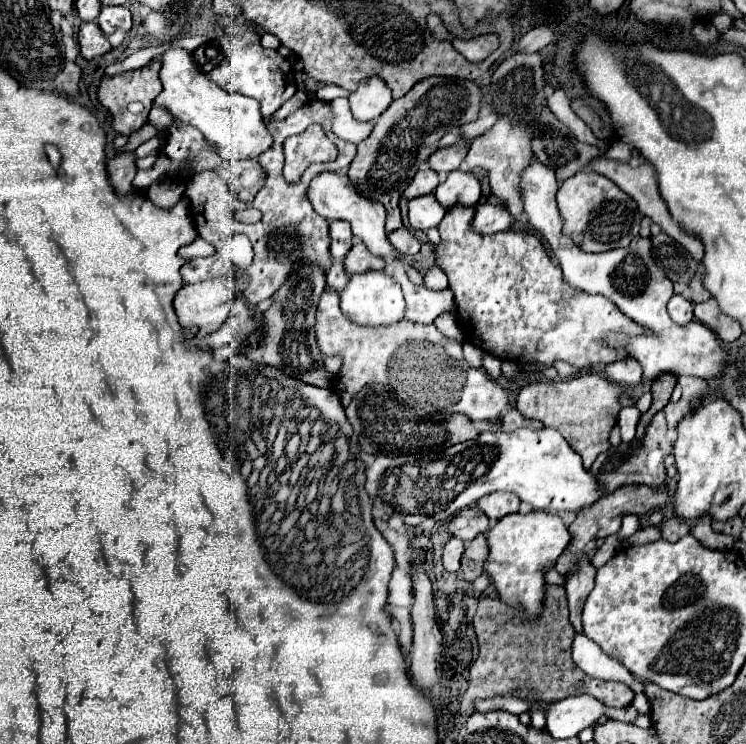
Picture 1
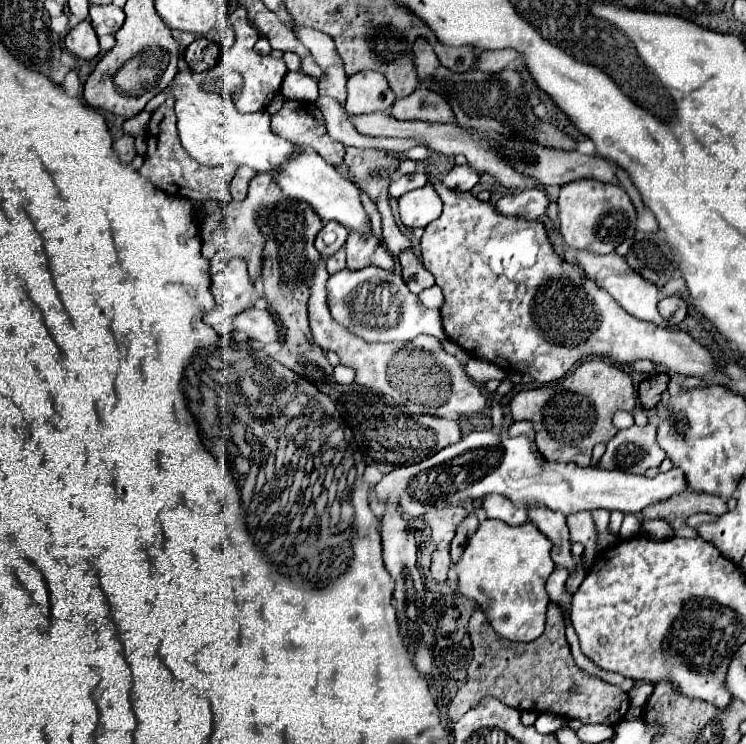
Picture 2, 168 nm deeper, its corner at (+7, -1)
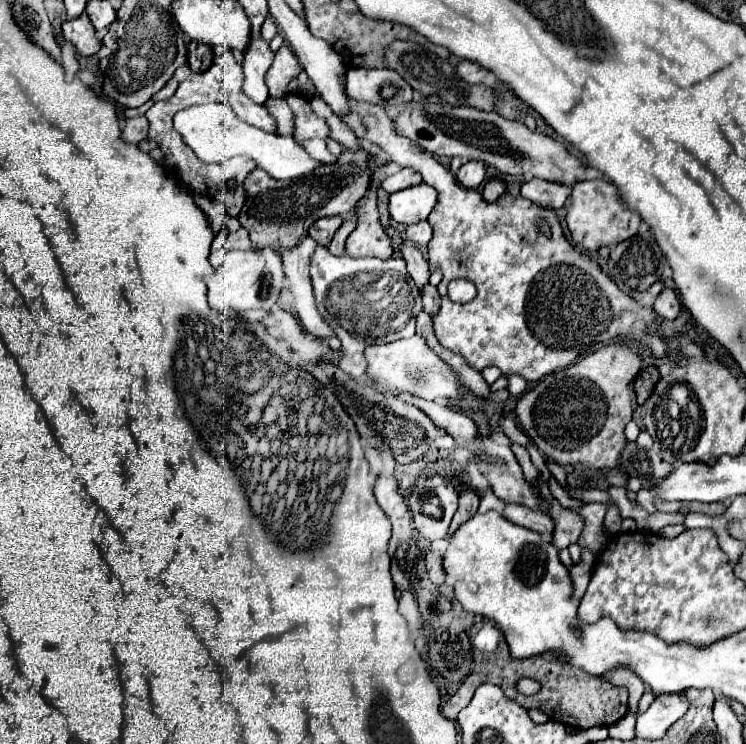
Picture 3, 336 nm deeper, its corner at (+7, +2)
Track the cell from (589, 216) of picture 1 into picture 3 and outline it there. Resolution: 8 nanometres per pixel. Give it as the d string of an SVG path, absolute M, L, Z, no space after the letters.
M594 179L594 181L580 181L572 187L570 193L570 203L566 209L566 223L572 235L574 245L586 249L586 251L598 251L600 247L606 245L618 245L632 235L638 233L640 227L640 215L638 211L632 211L624 205L622 197L618 195L618 189L614 183Z

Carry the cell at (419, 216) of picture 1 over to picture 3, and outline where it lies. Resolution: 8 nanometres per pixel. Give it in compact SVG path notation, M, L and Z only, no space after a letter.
M420 183L418 187L410 187L406 191L398 191L390 195L390 217L402 225L414 225L426 221L430 211L438 201L438 193L434 187Z

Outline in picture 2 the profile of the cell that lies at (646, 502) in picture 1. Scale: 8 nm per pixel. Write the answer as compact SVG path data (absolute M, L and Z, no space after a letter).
M682 492L666 502L646 506L642 510L642 516L666 520L674 528L676 536L694 536L694 530L686 526L686 518L696 512L724 514L724 512L728 512L728 508L720 496L700 494L700 492Z

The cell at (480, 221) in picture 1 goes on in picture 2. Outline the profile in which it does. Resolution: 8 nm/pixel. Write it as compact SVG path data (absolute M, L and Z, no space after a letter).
M528 188L516 194L506 194L496 202L498 212L506 216L516 216L516 218L526 218L526 220L536 220L546 212L546 206L550 204L548 196L540 188Z

